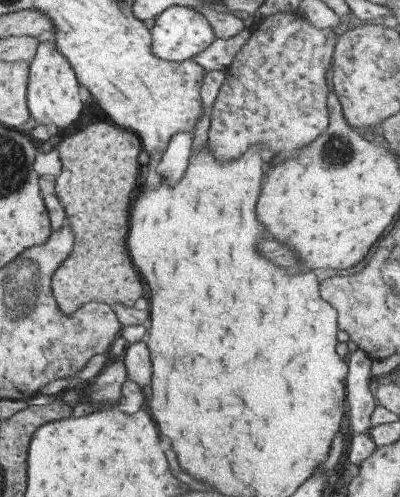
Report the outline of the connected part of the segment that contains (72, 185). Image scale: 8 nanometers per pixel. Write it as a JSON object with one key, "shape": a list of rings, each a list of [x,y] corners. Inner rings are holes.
{"shape":[[[105,120],[90,123],[83,131],[66,135],[56,149],[62,162],[60,175],[55,177],[56,195],[60,197],[68,221],[74,227],[76,247],[70,259],[66,259],[66,263],[53,273],[51,286],[54,299],[64,315],[72,315],[88,302],[109,306],[124,303],[126,307],[132,307],[144,295],[144,283],[132,265],[126,247],[130,219],[128,207],[131,210],[142,143],[132,130],[120,129]]]}

